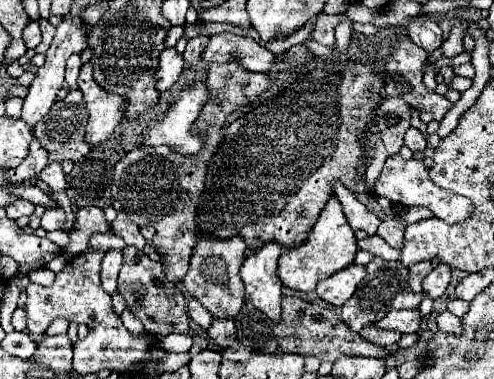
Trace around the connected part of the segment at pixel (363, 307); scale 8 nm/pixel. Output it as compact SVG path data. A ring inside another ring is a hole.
M372 258L372 262L366 266L366 276L362 278L362 284L356 288L354 296L342 306L342 318L350 328L356 332L364 326L380 322L390 310L394 308L418 308L422 300L422 294L414 294L408 288L408 268L400 262L386 262L382 258Z

